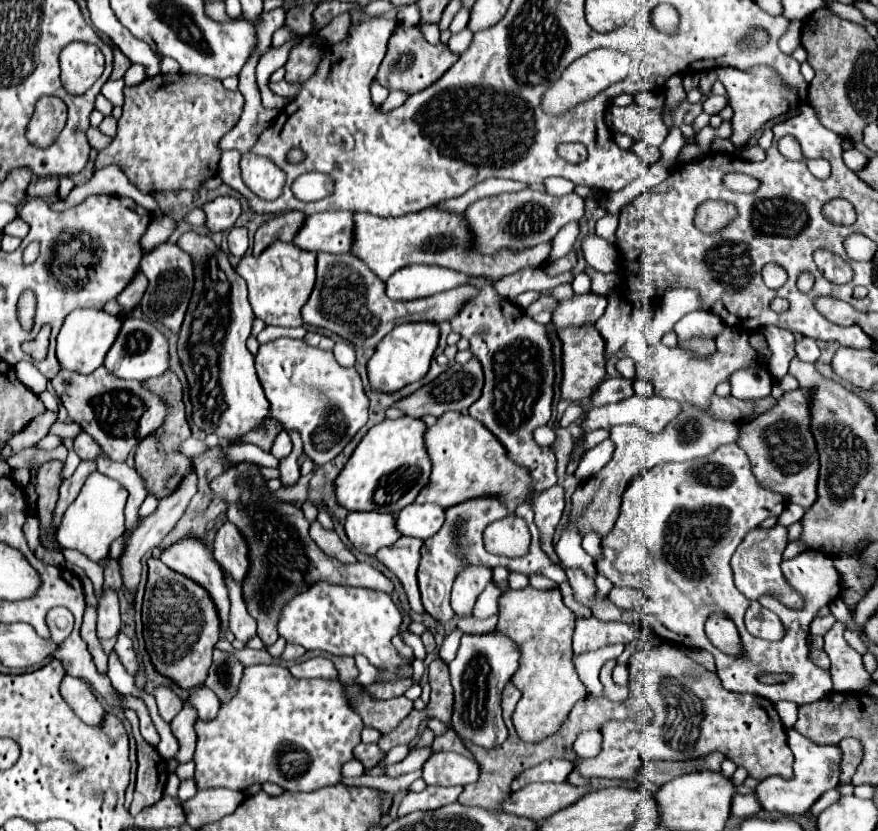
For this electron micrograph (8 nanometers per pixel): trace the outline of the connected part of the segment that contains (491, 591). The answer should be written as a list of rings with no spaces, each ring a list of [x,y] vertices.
[[[488,583],[488,587],[480,593],[480,597],[474,605],[474,617],[476,619],[488,619],[488,617],[496,615],[498,597],[500,597],[500,589],[494,583]]]

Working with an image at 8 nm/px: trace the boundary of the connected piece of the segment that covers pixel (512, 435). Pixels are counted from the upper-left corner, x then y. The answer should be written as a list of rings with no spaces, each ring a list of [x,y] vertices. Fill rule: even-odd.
[[[470,281],[474,287],[480,289],[480,295],[468,305],[462,307],[462,311],[450,321],[452,331],[460,333],[464,339],[470,341],[470,351],[476,355],[476,359],[482,363],[484,369],[484,389],[482,397],[470,405],[470,415],[488,427],[490,433],[496,435],[496,439],[506,447],[506,453],[516,465],[528,469],[532,485],[530,485],[530,497],[534,493],[540,493],[556,483],[556,457],[552,449],[542,449],[532,441],[532,431],[540,425],[546,425],[550,421],[550,405],[552,405],[552,383],[554,383],[554,367],[552,367],[552,353],[550,353],[550,341],[546,337],[544,325],[532,321],[522,309],[512,305],[510,301],[496,295],[496,291],[490,287],[488,281]]]

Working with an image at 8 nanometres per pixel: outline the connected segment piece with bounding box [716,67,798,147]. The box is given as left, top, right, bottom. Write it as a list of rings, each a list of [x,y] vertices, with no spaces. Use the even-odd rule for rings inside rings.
[[[720,67],[716,69],[718,73],[718,81],[726,87],[729,105],[734,111],[734,119],[732,119],[732,137],[730,141],[740,147],[746,145],[750,141],[750,137],[770,119],[786,113],[788,109],[798,105],[798,97],[788,91],[786,87],[780,85],[780,81],[776,79],[774,71],[768,67],[756,67],[750,71],[738,71],[738,69],[730,69],[730,67]]]

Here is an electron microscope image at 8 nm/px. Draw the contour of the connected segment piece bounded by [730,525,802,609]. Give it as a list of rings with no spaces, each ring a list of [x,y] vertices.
[[[772,527],[772,529],[754,529],[750,531],[744,541],[738,545],[738,549],[732,555],[732,571],[734,571],[734,583],[736,587],[750,599],[756,601],[760,595],[764,593],[776,593],[780,597],[780,601],[788,607],[802,607],[802,599],[798,593],[794,593],[788,583],[784,581],[784,575],[780,571],[780,563],[782,563],[782,551],[786,547],[786,527]]]

